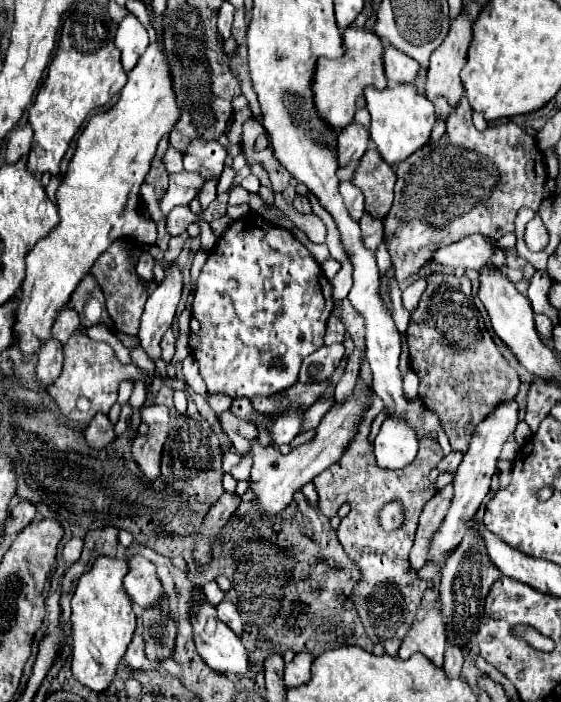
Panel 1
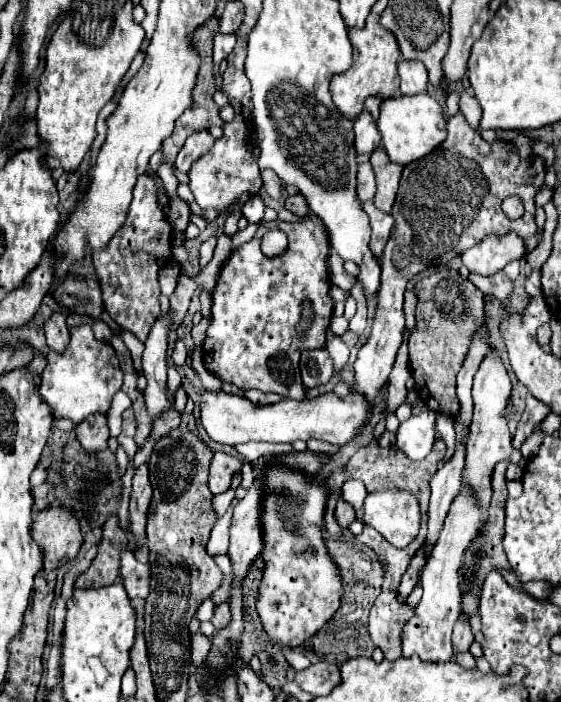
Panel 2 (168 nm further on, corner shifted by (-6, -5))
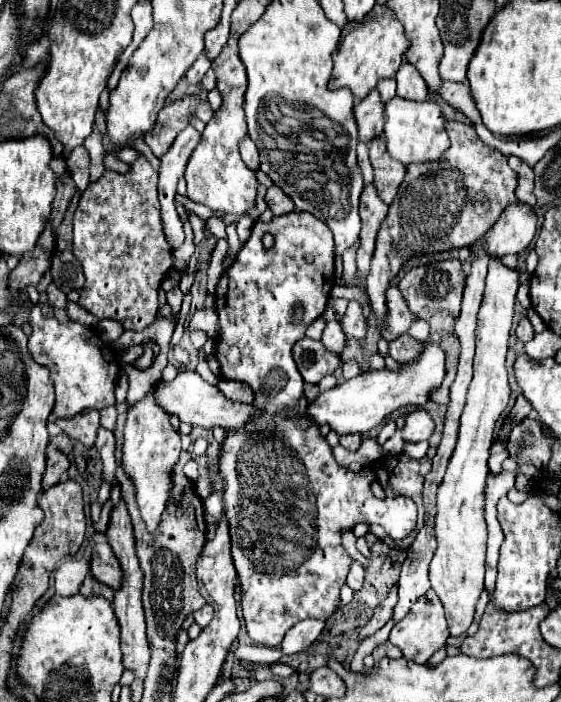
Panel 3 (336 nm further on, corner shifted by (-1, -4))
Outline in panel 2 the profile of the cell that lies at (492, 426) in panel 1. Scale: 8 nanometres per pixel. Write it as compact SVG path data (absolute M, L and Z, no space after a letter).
M473 492L459 494L459 498L453 500L453 506L445 518L441 536L431 552L431 558L425 564L425 570L423 570L423 578L421 578L423 598L417 604L413 618L409 618L401 630L403 656L419 654L419 658L427 660L427 662L447 662L453 658L451 632L453 632L453 626L461 612L459 568L461 568L463 550L469 546L471 538L477 532L479 518L481 518L481 512L479 512L479 506L475 506Z

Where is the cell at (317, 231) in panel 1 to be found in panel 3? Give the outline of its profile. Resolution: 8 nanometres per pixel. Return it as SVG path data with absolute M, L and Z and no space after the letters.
M248 137L246 141L242 141L242 145L240 145L240 153L242 153L242 161L246 163L246 167L248 167L250 171L258 173L258 169L260 169L258 149L256 149L256 145L250 141L250 137Z

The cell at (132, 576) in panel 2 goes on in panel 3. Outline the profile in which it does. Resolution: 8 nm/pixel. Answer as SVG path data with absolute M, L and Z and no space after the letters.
M96 543L92 547L92 563L90 569L94 573L94 577L102 583L106 583L108 587L112 587L114 591L122 587L122 567L118 563L118 557L114 555L114 551L110 549L108 543Z

